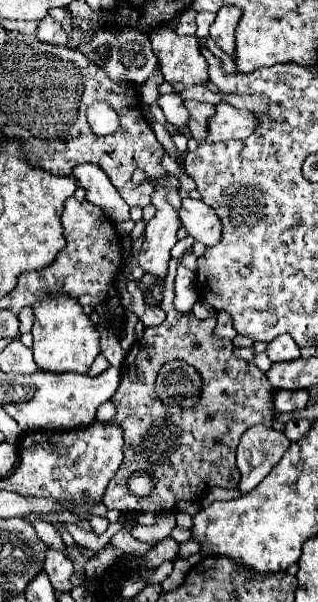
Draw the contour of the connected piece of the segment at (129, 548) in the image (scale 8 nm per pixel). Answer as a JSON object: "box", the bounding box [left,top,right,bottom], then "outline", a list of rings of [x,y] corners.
{"box":[110,530,152,556],"outline":[[[128,530],[118,532],[118,534],[112,538],[110,544],[116,546],[116,548],[122,548],[126,554],[136,554],[136,556],[144,556],[144,554],[152,548],[152,544],[144,544],[144,542],[134,540]]]}

